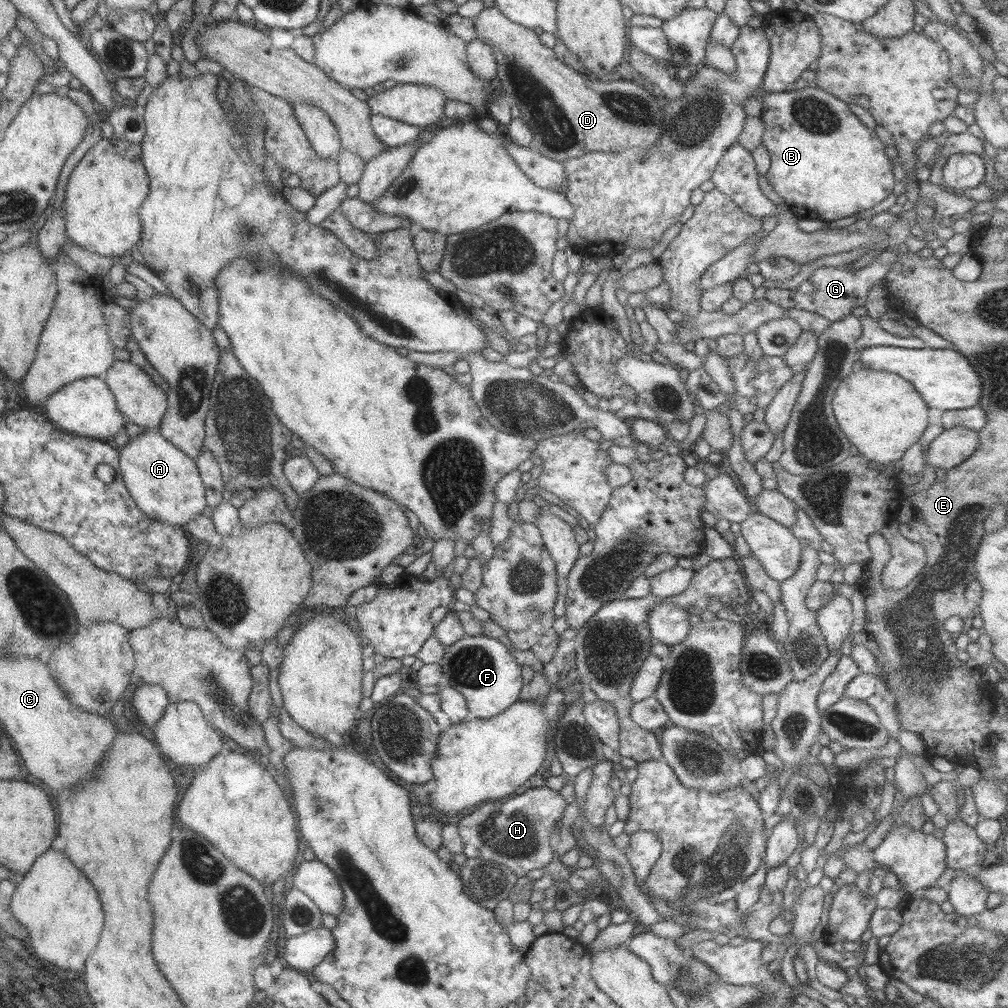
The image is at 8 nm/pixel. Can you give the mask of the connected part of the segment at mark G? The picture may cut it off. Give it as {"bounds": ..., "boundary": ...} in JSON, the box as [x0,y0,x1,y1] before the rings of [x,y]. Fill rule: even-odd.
{"bounds":[765,249,898,323],"boundary":[[[892,249],[883,250],[878,257],[875,257],[872,262],[859,270],[849,271],[847,268],[841,267],[820,267],[814,270],[811,276],[812,286],[814,286],[812,293],[804,294],[797,291],[795,287],[789,289],[767,288],[765,297],[772,304],[782,308],[804,310],[819,314],[831,323],[838,322],[850,315],[853,308],[862,307],[866,302],[868,293],[870,293],[870,288],[886,278],[886,273],[890,271],[892,263],[898,261],[896,251],[892,251]]]}

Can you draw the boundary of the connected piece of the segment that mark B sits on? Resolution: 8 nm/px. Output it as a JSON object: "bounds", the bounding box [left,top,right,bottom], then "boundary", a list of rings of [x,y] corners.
{"bounds":[754,84,894,223],"boundary":[[[813,84],[801,90],[770,93],[760,88],[754,95],[763,101],[762,122],[765,129],[762,142],[770,154],[770,168],[765,174],[777,192],[798,218],[836,220],[840,223],[855,219],[859,212],[880,204],[893,192],[894,156],[875,131],[864,125],[848,105]]]}

